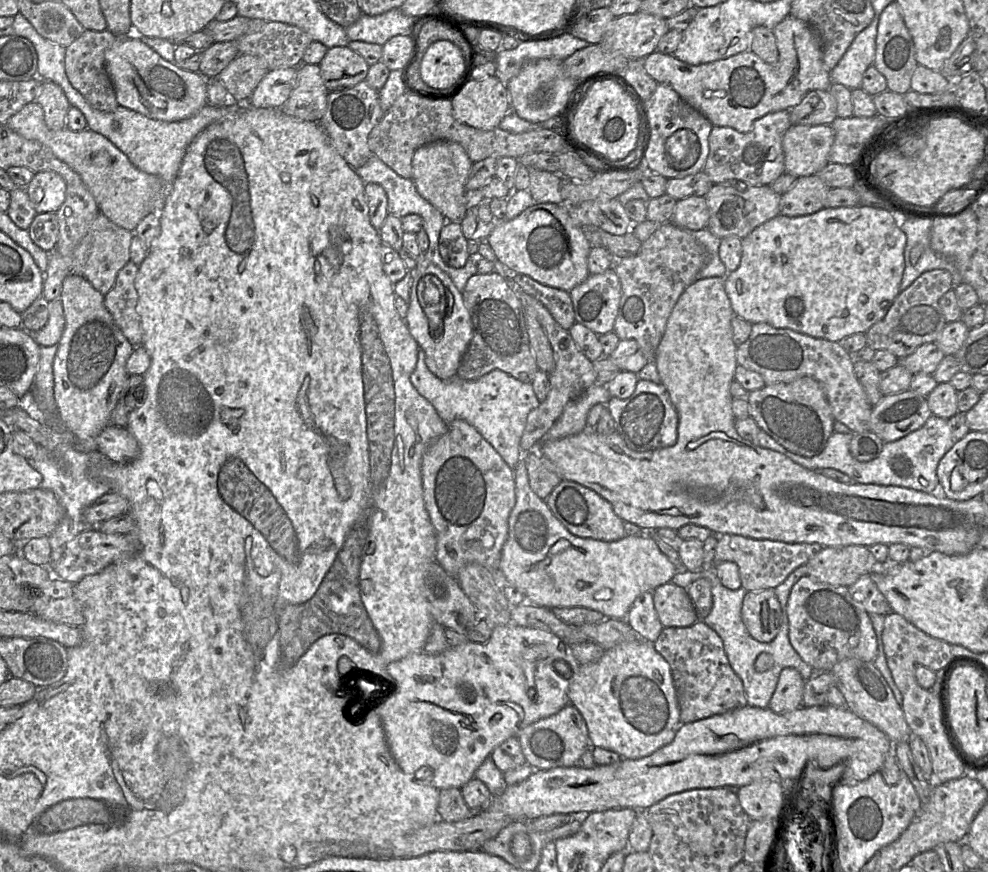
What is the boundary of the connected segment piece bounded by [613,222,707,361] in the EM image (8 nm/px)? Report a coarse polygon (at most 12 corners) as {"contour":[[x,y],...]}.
{"contour":[[662,223],[615,259],[613,331],[655,361],[668,318],[707,252]]}

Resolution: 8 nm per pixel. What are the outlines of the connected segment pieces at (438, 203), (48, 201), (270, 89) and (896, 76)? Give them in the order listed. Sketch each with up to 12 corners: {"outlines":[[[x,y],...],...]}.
{"outlines":[[[453,141],[413,155],[419,194],[447,221],[467,215],[473,162]],[[36,173],[25,190],[38,214],[57,212],[66,182]],[[297,68],[269,70],[249,98],[278,108],[296,84]],[[899,4],[880,15],[873,66],[904,95],[918,65]]]}

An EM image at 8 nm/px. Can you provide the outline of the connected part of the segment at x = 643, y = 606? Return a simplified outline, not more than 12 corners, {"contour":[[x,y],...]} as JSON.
{"contour":[[653,592],[635,599],[626,622],[654,644],[664,627]]}

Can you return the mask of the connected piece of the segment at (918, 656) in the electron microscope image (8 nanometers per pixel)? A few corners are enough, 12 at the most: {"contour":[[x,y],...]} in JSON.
{"contour":[[899,614],[882,642],[911,733],[928,748],[935,783],[966,770],[944,734],[936,694],[917,666],[939,672],[953,656]]}

